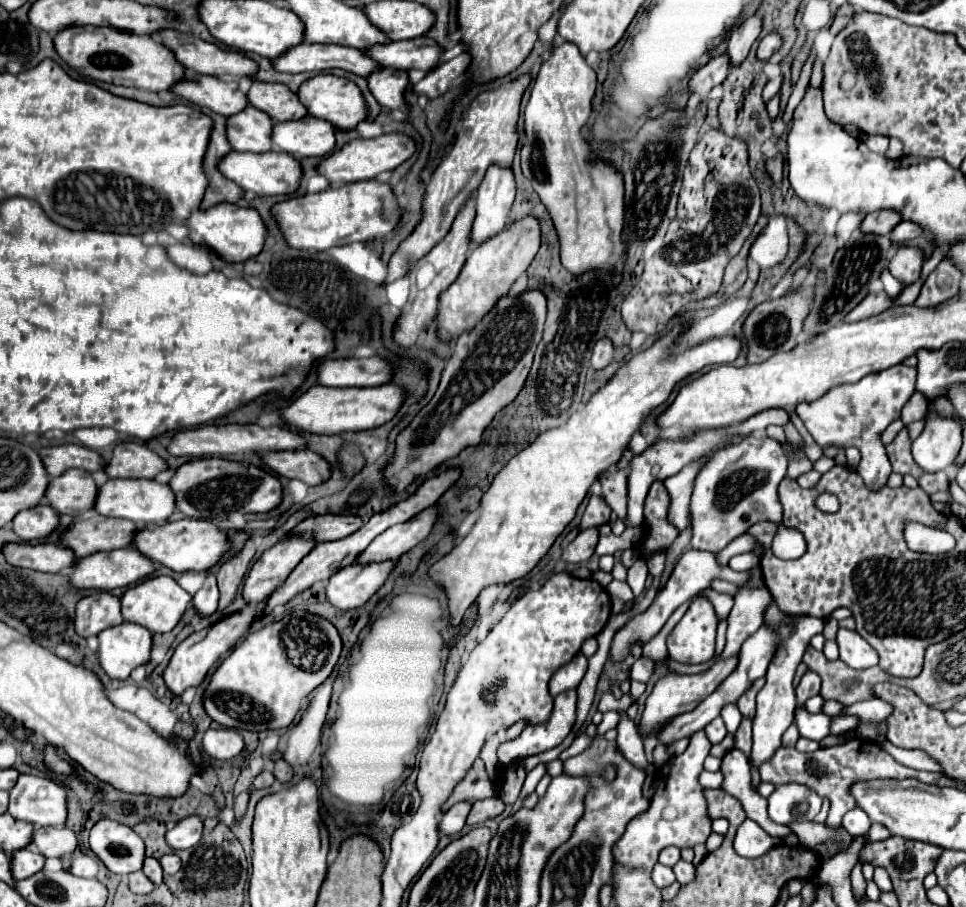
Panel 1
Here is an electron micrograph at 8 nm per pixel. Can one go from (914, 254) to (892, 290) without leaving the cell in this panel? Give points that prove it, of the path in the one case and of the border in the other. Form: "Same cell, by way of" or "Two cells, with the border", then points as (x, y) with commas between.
Two cells, with the border (887, 268), (890, 270), (890, 273), (897, 279), (897, 282), (900, 282), (903, 285), (903, 287)

